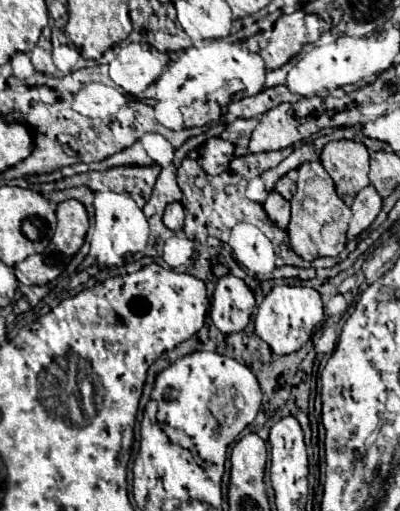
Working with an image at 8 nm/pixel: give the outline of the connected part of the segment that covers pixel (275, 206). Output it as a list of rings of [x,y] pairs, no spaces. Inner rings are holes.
[[[271,191],[267,201],[263,203],[265,213],[269,215],[269,219],[273,219],[273,223],[281,229],[287,229],[289,225],[289,201],[285,197],[281,197],[277,191]]]

